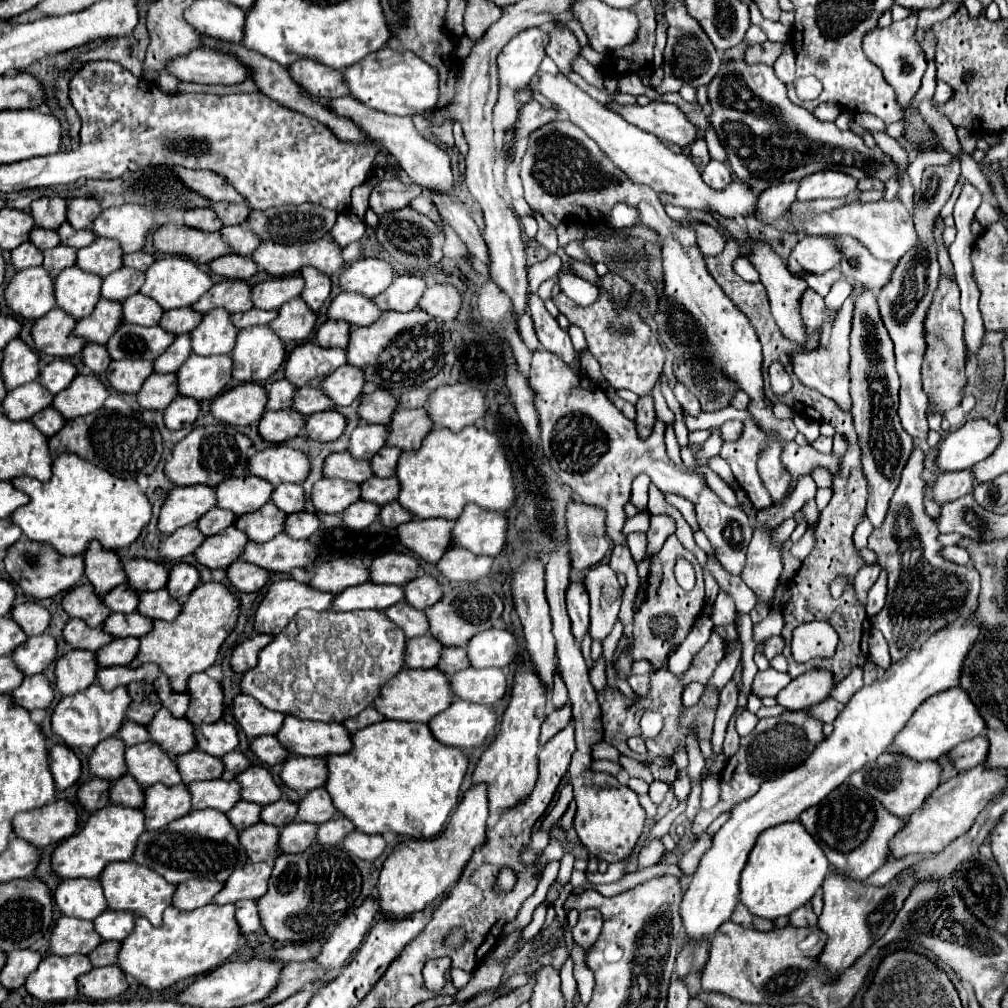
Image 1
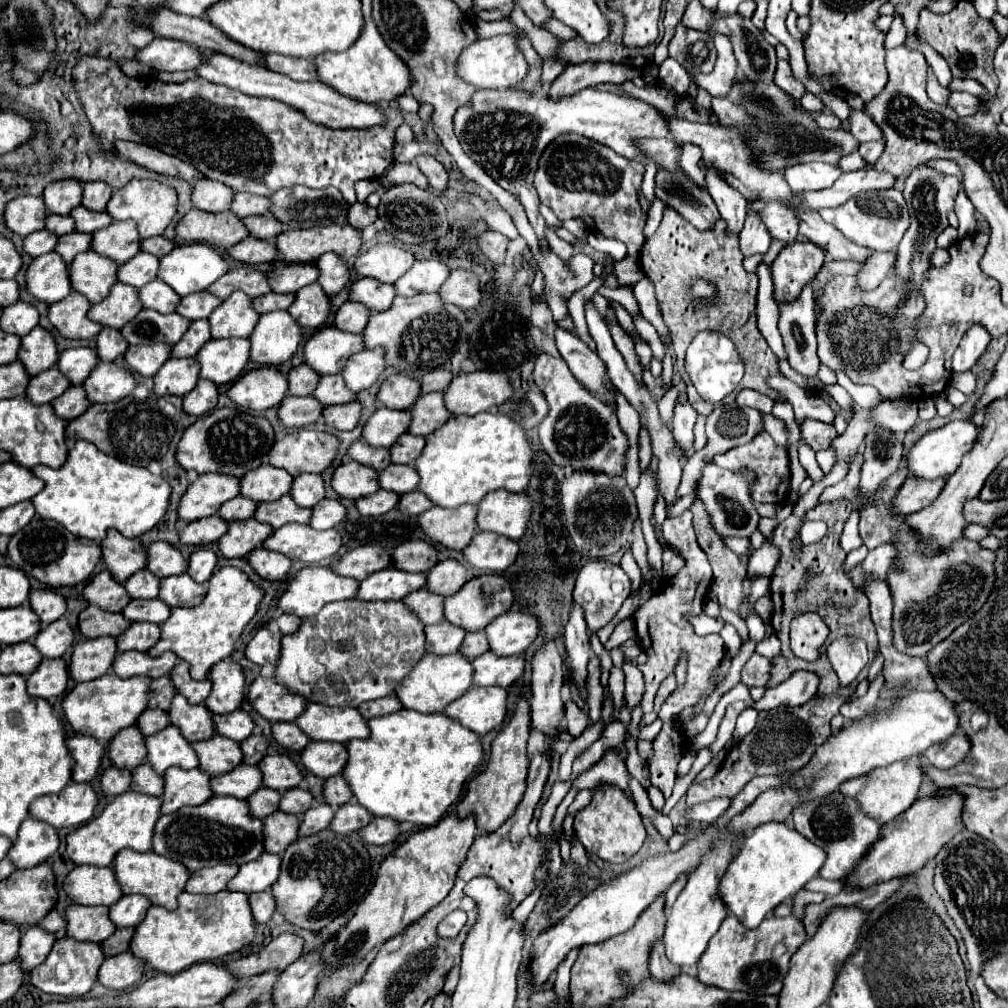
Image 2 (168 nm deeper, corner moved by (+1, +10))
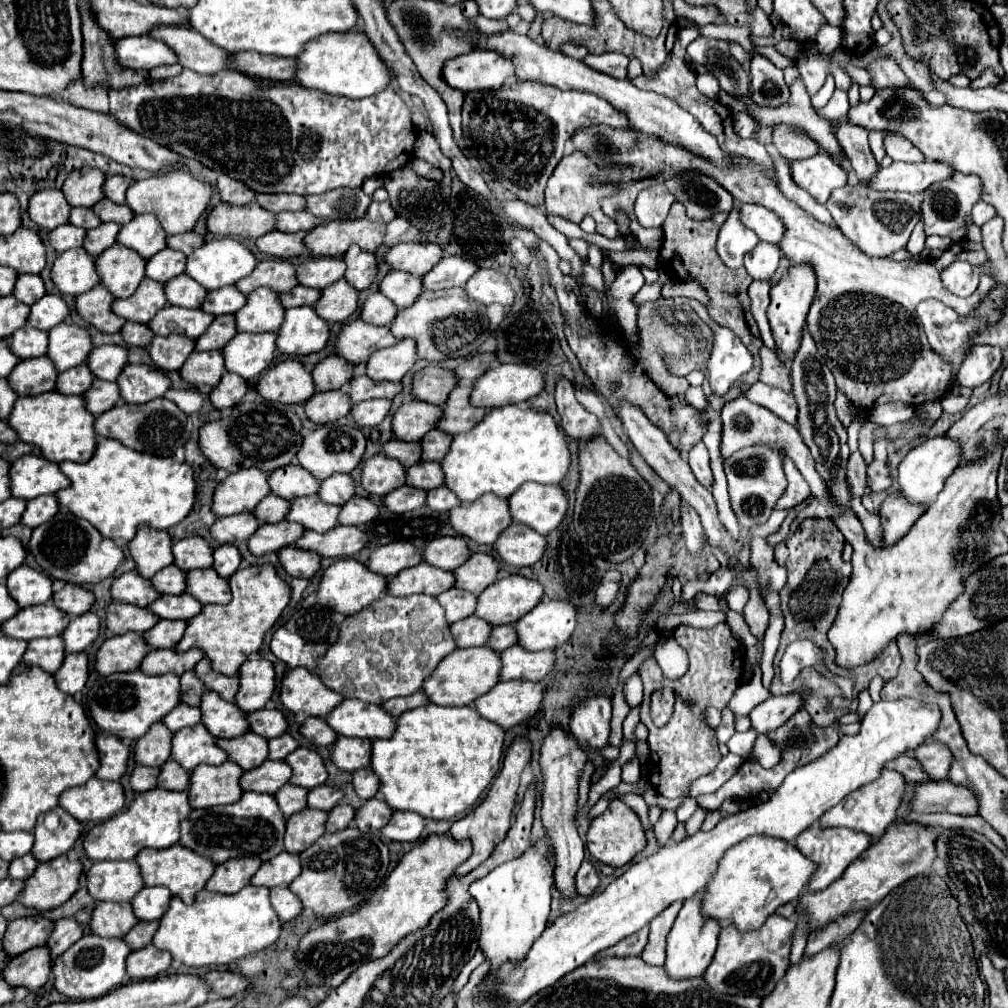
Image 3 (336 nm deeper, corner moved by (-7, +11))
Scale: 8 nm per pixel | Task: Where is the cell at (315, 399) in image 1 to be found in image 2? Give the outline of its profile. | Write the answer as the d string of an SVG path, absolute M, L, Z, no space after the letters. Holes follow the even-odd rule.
M335 374L335 376L321 376L319 382L317 382L317 388L313 390L313 396L315 396L323 406L345 404L345 402L355 400L355 394L345 388L343 378L341 378L339 374Z

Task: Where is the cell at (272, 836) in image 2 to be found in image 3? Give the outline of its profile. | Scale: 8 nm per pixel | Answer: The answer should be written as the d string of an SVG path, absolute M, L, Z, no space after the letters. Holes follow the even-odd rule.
M311 807L289 817L285 831L285 851L301 853L309 849L309 845L313 845L325 833L325 821L327 813Z

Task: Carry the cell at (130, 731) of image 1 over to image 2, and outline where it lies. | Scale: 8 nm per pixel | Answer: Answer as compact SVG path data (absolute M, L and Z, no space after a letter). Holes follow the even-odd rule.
M147 708L141 712L141 716L137 718L135 724L143 736L149 736L149 734L155 734L155 732L163 730L165 726L169 726L169 720L167 720L167 714L163 710Z

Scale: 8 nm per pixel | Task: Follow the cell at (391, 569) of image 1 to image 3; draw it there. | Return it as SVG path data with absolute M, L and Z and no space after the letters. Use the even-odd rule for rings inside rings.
M439 537L425 549L425 561L447 571L455 571L471 557L471 547L463 537Z

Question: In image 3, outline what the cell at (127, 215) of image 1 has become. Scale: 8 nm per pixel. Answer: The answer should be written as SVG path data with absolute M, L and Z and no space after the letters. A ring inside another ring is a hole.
M179 163L179 165L173 165L169 171L165 171L161 175L151 175L147 179L135 181L129 187L129 193L127 193L127 205L135 213L157 215L157 219L161 221L167 235L177 235L177 233L191 231L197 225L201 215L207 211L211 197L213 197L211 183L193 177L189 173L189 169L183 163ZM141 209L153 209L153 211L141 211Z

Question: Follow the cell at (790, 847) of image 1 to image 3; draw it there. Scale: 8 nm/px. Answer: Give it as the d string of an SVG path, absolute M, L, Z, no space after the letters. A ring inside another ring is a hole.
M749 837L749 841L743 841L741 845L735 845L733 849L729 849L729 853L725 853L725 857L719 861L711 881L703 891L701 915L705 921L715 919L721 925L733 923L739 931L759 929L765 923L765 919L775 913L779 905L795 901L803 893L813 871L815 871L813 861L805 859L805 855L799 853L793 845L785 841L765 841L765 837Z

